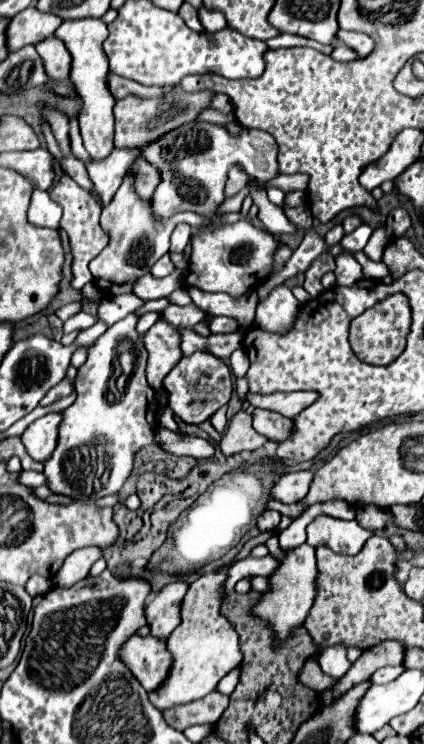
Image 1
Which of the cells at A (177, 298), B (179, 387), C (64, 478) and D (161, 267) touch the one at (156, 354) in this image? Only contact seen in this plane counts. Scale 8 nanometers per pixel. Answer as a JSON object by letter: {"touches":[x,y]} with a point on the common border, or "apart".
{"A":"apart","B":{"touches":[170,370]},"C":{"touches":[146,364]},"D":"apart"}

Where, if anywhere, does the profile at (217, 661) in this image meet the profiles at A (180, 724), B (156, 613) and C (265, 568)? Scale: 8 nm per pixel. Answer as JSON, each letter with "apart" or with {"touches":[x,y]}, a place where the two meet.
{"A":{"touches":[189,701]},"B":{"touches":[180,612]},"C":{"touches":[225,582]}}

